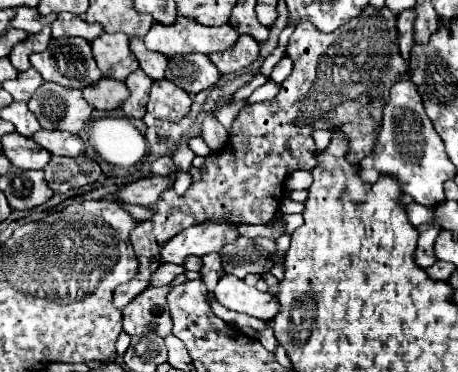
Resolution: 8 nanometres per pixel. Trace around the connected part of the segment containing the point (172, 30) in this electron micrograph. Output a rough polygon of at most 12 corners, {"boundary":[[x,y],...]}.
{"boundary":[[179,16],[153,22],[143,38],[149,50],[211,54],[231,48],[229,26],[201,26]]}

